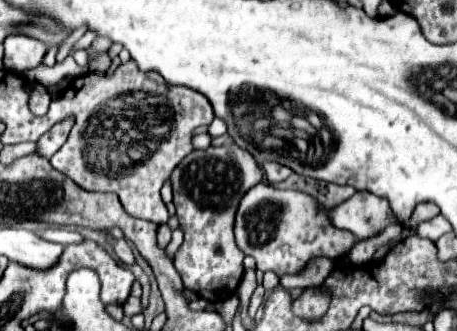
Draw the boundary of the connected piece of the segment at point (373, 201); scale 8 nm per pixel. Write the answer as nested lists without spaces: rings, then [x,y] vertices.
[[[357,191],[351,199],[329,211],[335,227],[351,231],[359,241],[373,239],[389,225],[399,225],[387,199],[367,191]]]

